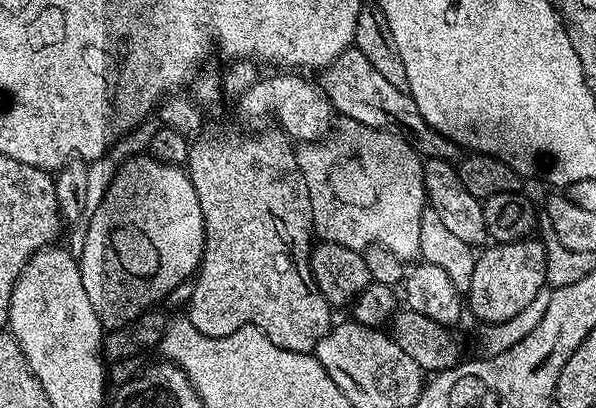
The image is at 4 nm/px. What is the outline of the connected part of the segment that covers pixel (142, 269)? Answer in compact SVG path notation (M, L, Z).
M150 154L130 156L129 159L122 162L121 167L114 174L114 180L110 183L106 196L98 209L91 213L88 220L89 229L85 232L85 241L81 244L81 252L79 251L83 290L87 290L87 298L91 298L91 306L106 329L116 330L136 320L141 313L150 311L156 305L153 304L156 300L161 300L168 292L175 291L185 279L188 281L200 269L201 256L205 253L205 223L199 206L199 198L195 194L195 186L189 180L189 173L184 167L166 164Z

